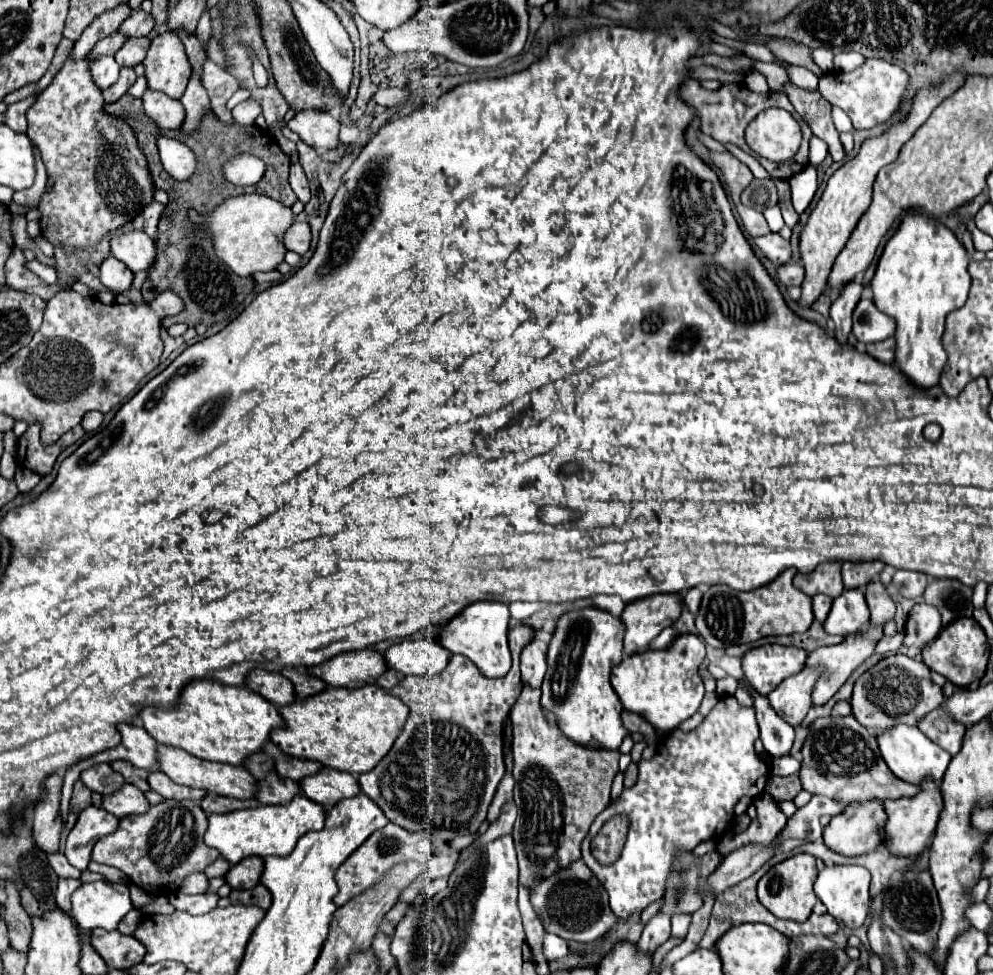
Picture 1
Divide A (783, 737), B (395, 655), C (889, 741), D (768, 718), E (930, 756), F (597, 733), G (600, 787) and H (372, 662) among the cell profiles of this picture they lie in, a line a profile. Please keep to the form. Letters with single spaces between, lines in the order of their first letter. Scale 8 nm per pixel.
A D
B
C E
F
G
H

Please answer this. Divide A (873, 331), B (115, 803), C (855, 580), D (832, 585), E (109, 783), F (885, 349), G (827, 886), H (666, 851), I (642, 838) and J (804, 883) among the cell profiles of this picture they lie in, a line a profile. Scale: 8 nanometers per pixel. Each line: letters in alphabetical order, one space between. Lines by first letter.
A
B
C
D
E
F
G
H I
J

